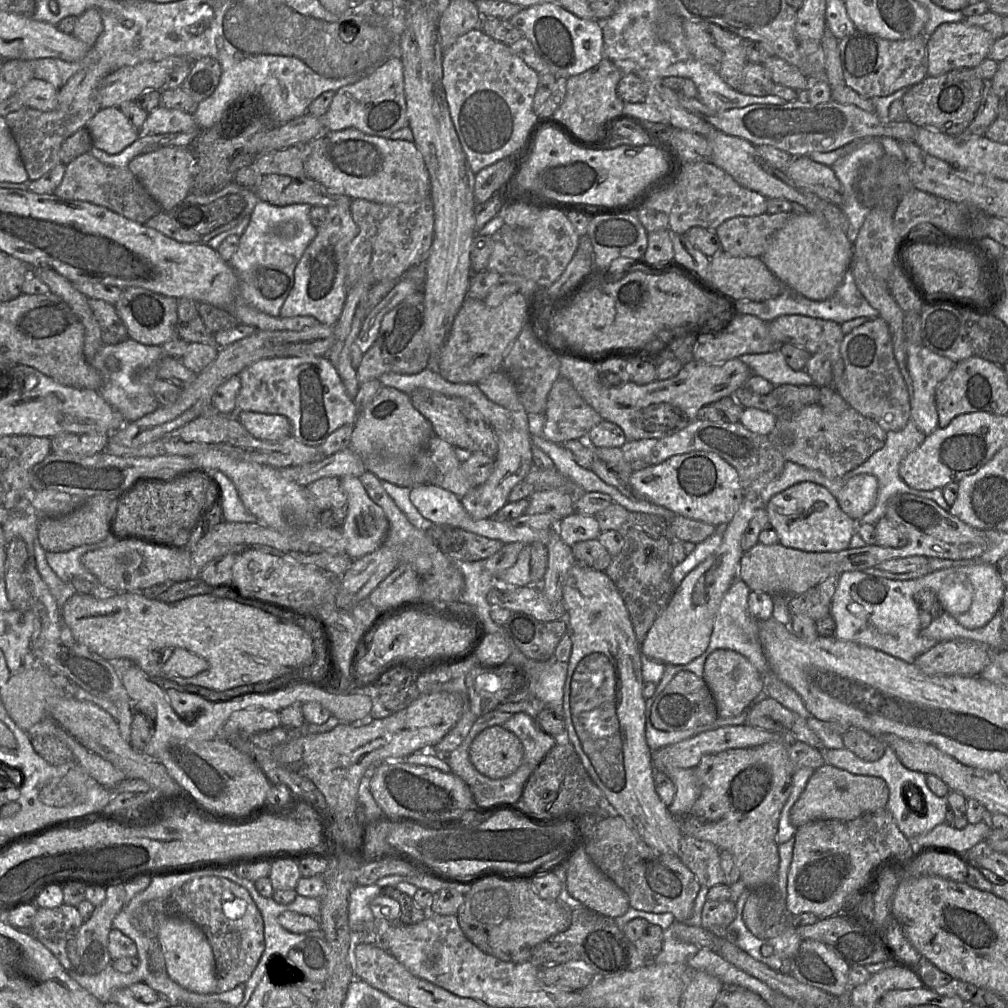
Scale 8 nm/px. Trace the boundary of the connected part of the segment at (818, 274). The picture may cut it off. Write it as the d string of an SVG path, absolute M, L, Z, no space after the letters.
M793 213L787 224L771 238L761 260L779 279L784 287L816 301L834 295L842 283L853 255L853 243L842 230L831 230L823 219L815 214Z

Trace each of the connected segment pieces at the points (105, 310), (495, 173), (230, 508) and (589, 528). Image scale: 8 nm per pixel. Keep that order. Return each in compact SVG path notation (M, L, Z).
M92 298L88 299L88 304L100 327L103 344L117 344L129 338L127 328L112 304Z
M511 157L503 158L475 174L475 204L489 200L508 179L513 167Z
M221 471L212 473L221 486L223 499L222 514L228 522L257 523L258 520L243 504L234 483Z
M574 513L558 522L558 534L562 541L573 546L577 542L598 539L601 530L594 516Z

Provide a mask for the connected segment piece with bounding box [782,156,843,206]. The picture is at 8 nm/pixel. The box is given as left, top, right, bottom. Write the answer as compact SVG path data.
M800 156L794 157L782 170L798 187L837 206L842 204L843 187L831 166L816 162L808 156Z

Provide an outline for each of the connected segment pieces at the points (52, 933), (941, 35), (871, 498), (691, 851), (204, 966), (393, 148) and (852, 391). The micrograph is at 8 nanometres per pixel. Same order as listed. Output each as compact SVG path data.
M62 904L57 908L38 908L33 919L31 934L51 941L72 939L83 920L77 908Z
M963 21L939 25L926 40L928 76L939 76L959 68L976 68L988 57L995 42L995 38L988 31Z
M859 474L847 481L836 500L844 513L859 521L875 506L877 495L877 478L870 474Z
M683 836L678 857L695 875L701 886L711 888L724 884L721 851L713 843Z
M171 916L160 926L159 941L168 976L173 981L192 992L217 993L217 974L212 947L198 925L183 917Z
M358 129L326 131L308 143L307 178L350 199L380 204L416 203L430 196L430 177L414 142L368 135Z
M878 317L854 328L844 336L840 345L840 354L845 370L838 382L833 380L832 387L850 407L876 422L884 431L901 430L910 418L910 401L906 383L895 360L888 324Z

